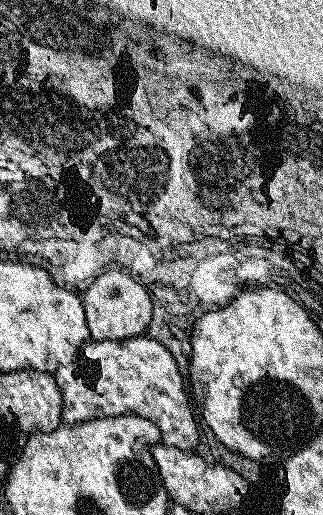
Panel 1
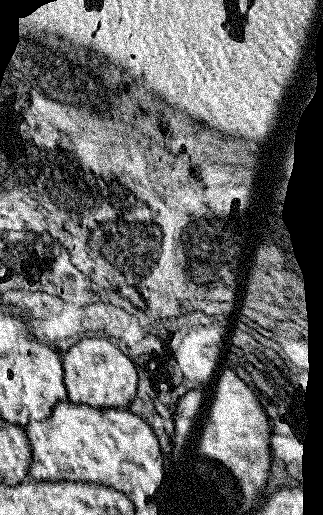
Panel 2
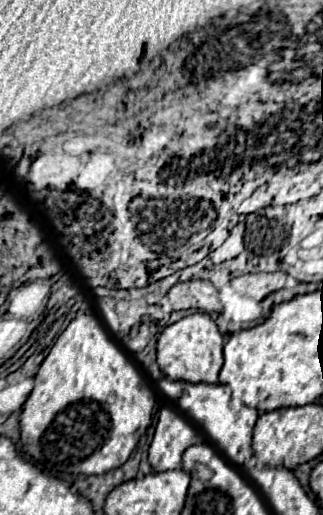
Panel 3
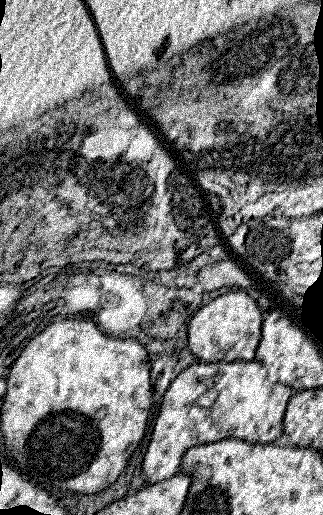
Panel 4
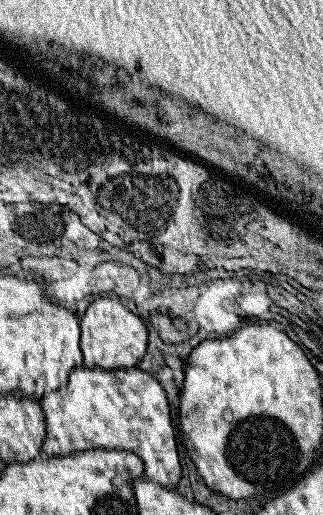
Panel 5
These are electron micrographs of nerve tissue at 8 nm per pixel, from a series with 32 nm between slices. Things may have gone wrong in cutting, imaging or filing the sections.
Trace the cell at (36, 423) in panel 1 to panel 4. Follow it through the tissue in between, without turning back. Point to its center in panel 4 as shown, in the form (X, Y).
(319, 418)

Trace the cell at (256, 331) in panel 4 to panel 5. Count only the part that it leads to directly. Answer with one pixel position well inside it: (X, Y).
(111, 337)

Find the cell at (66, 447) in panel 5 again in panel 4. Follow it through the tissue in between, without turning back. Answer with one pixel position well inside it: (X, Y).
(210, 401)

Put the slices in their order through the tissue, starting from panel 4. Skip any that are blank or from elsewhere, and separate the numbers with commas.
4, 3, 5, 2, 1

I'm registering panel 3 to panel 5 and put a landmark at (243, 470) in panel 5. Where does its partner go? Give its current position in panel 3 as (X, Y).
(93, 446)

